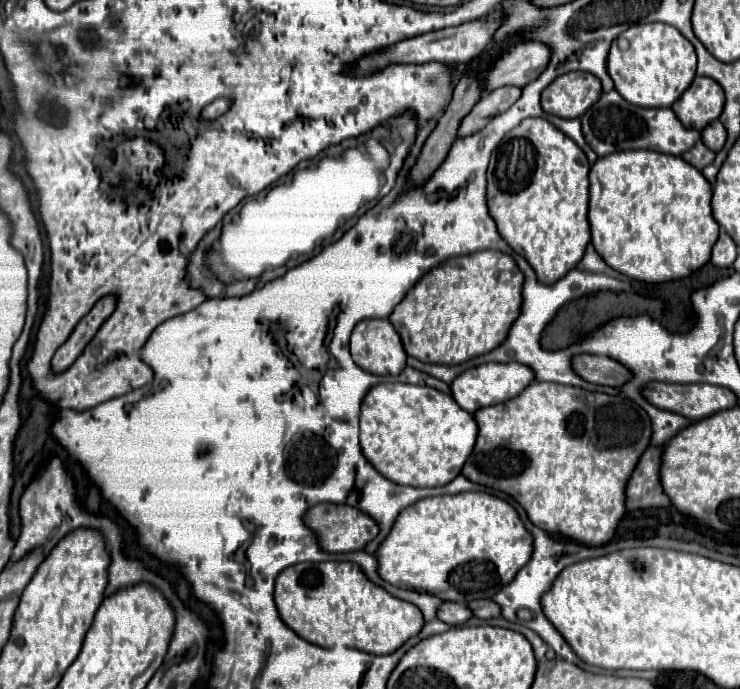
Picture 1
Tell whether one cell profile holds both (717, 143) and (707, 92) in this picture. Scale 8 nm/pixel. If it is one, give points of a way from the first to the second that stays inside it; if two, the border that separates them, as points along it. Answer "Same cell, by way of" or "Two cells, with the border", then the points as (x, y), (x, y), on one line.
Two cells, with the border (701, 131), (708, 124), (710, 124), (710, 122), (719, 119)

